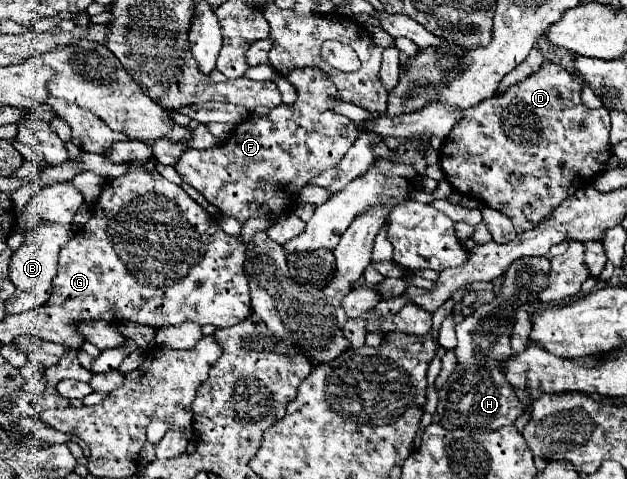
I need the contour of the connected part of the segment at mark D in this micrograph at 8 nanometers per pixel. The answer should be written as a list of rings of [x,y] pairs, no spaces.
[[[543,62],[541,70],[511,86],[503,96],[493,96],[463,112],[463,120],[453,126],[439,152],[447,182],[461,194],[477,198],[485,206],[511,218],[521,234],[539,224],[551,208],[557,208],[575,190],[593,184],[611,156],[611,119],[607,110],[589,110],[581,100],[583,80],[563,68]]]

